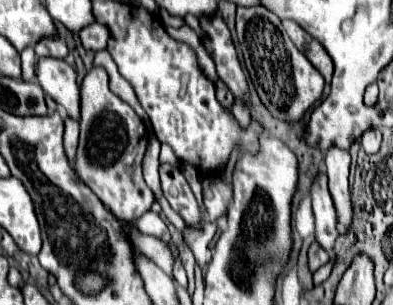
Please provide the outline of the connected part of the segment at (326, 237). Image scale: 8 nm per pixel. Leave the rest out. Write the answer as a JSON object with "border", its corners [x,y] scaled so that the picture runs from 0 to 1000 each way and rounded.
{"border":[[[812,570],[791,616],[796,702],[802,702],[802,780],[822,820],[847,826],[863,787],[858,761],[858,689],[832,616],[832,577]]]}

